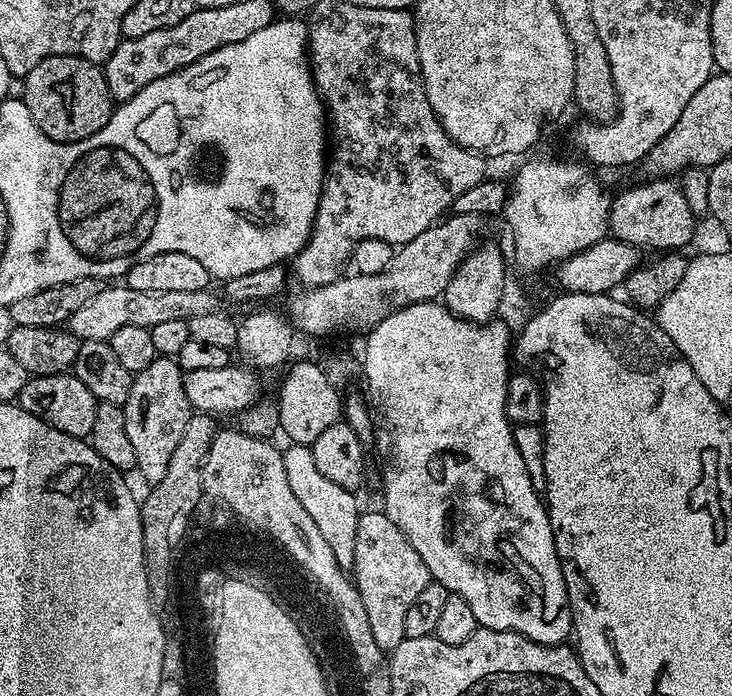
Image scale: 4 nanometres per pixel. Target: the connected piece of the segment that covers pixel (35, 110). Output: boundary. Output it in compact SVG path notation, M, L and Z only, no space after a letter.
M51 56L30 74L23 77L24 93L22 99L28 107L30 118L50 138L59 144L73 144L98 134L102 126L112 116L114 101L106 86L106 78L101 65L92 64L80 56Z

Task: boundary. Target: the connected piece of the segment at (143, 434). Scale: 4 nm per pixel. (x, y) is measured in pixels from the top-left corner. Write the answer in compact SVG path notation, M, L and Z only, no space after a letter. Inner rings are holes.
M157 356L146 370L135 373L130 386L130 398L122 405L126 418L126 434L134 446L135 471L151 486L162 482L166 466L186 431L186 422L194 415L190 398L186 398L185 371L171 356Z

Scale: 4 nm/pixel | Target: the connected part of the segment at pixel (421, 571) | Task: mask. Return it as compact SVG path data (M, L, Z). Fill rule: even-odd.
M361 511L356 518L354 562L350 572L363 604L362 613L369 618L367 631L372 634L373 642L385 650L397 648L404 641L406 610L410 610L414 598L430 583L426 562L418 558L418 550L410 546L406 534L390 522L384 511Z

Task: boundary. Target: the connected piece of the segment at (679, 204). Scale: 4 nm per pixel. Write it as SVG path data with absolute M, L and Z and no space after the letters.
M648 178L643 182L615 193L608 220L611 235L641 250L684 250L696 232L698 220L686 203L679 183L672 178Z

